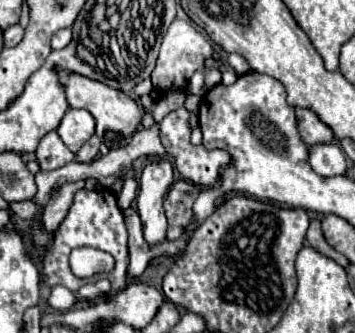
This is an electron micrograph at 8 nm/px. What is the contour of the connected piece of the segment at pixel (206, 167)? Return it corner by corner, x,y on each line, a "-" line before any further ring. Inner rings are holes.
183,107
177,111
171,111
169,115
165,115
165,119
161,121
161,143
167,151
167,155
175,157
175,167
179,169
181,177
199,185
199,187
211,187
219,181
219,171
221,167
229,165
231,157
229,153
215,149
215,151
207,151
205,147
195,147
191,145
190,136
191,130
188,124
190,113
185,111

